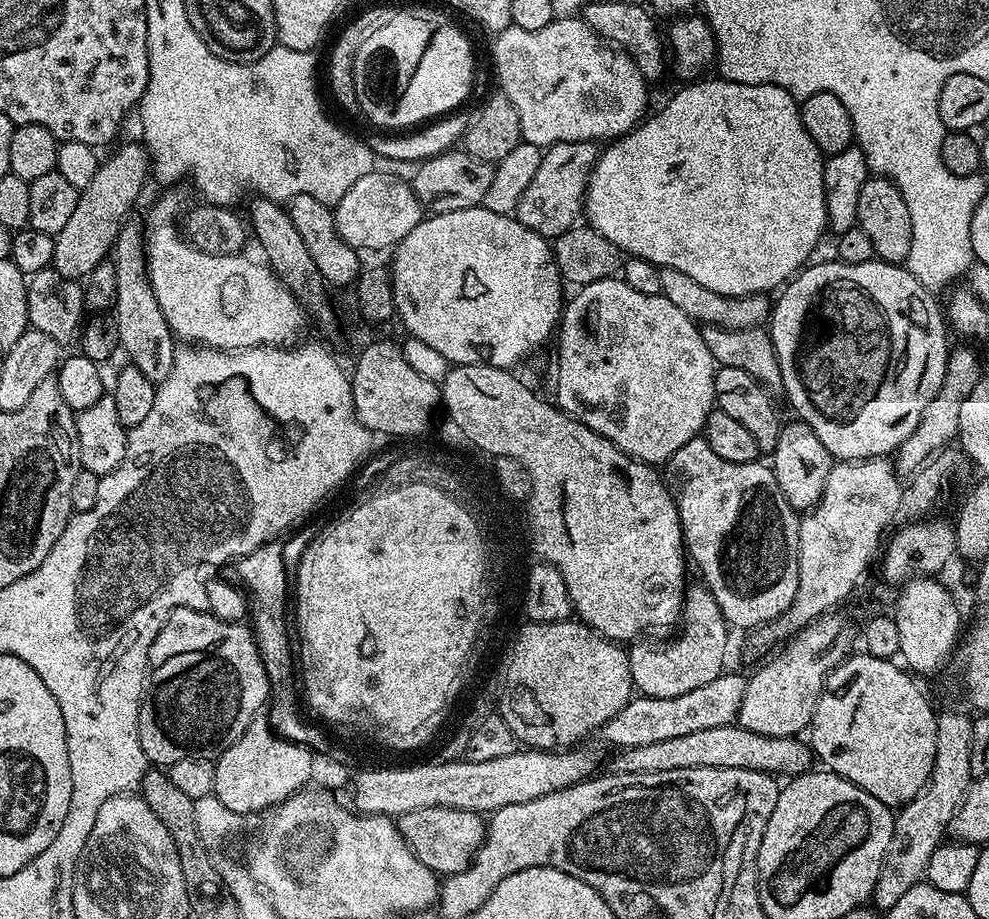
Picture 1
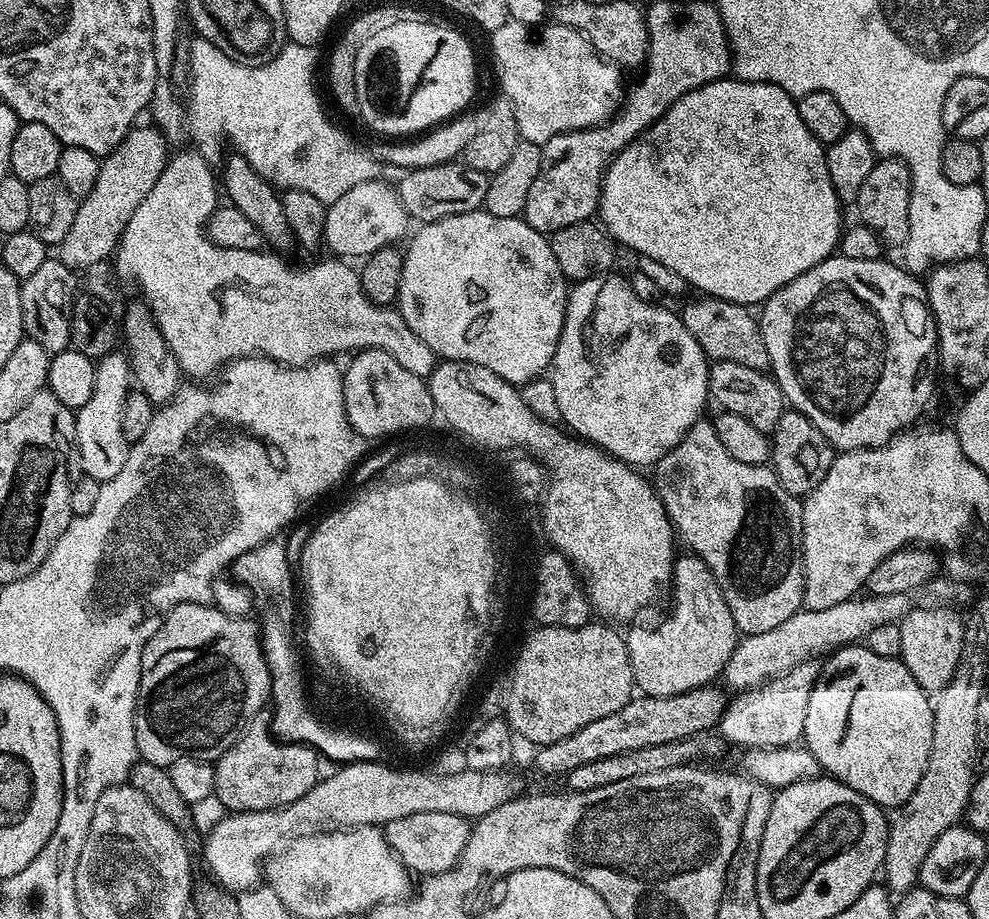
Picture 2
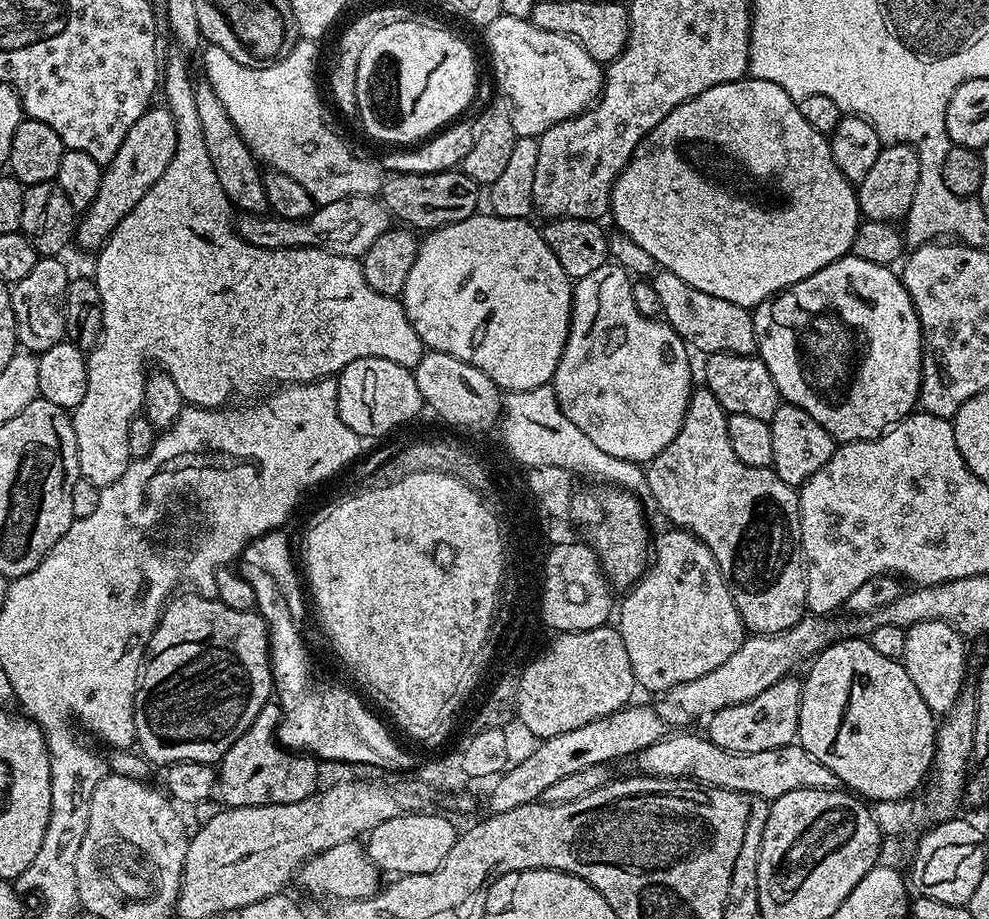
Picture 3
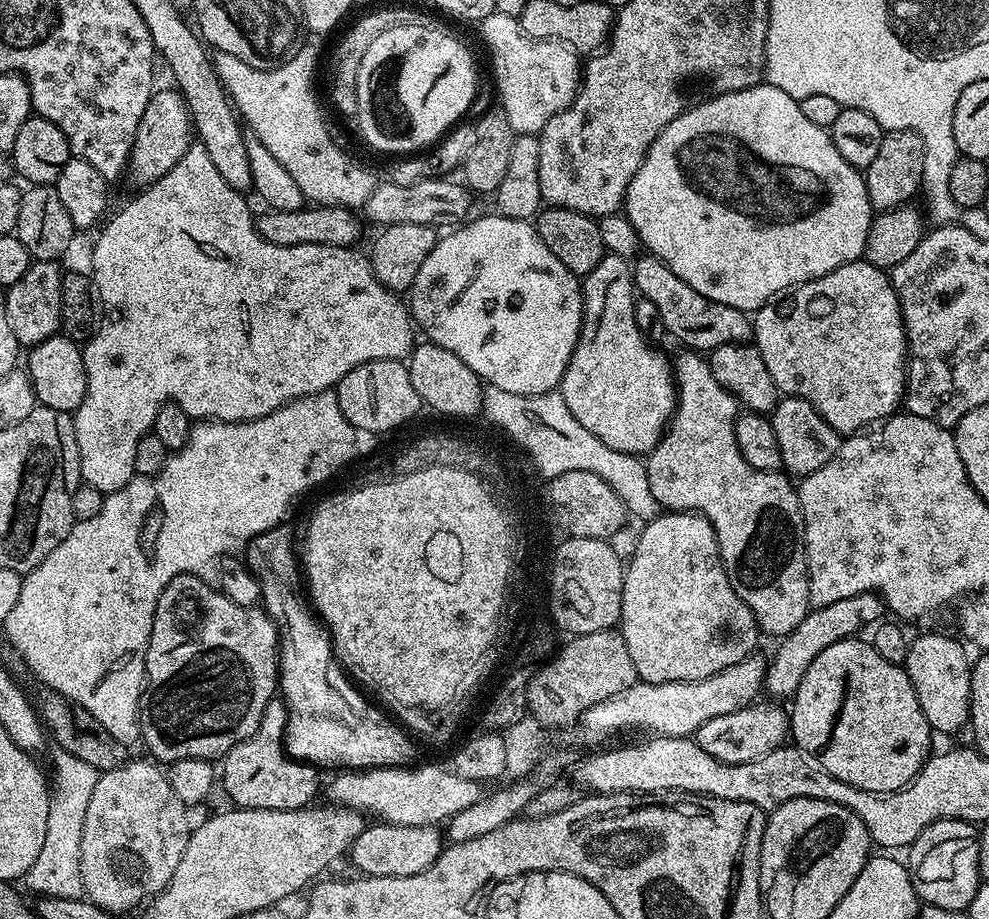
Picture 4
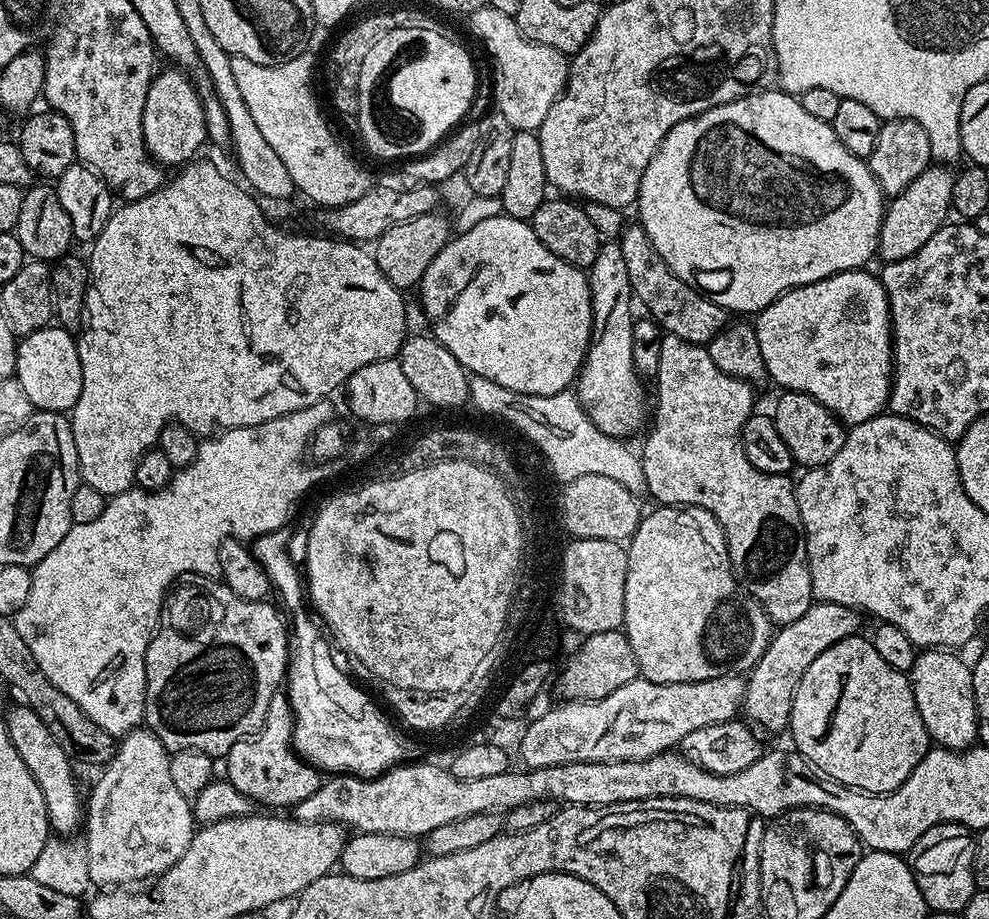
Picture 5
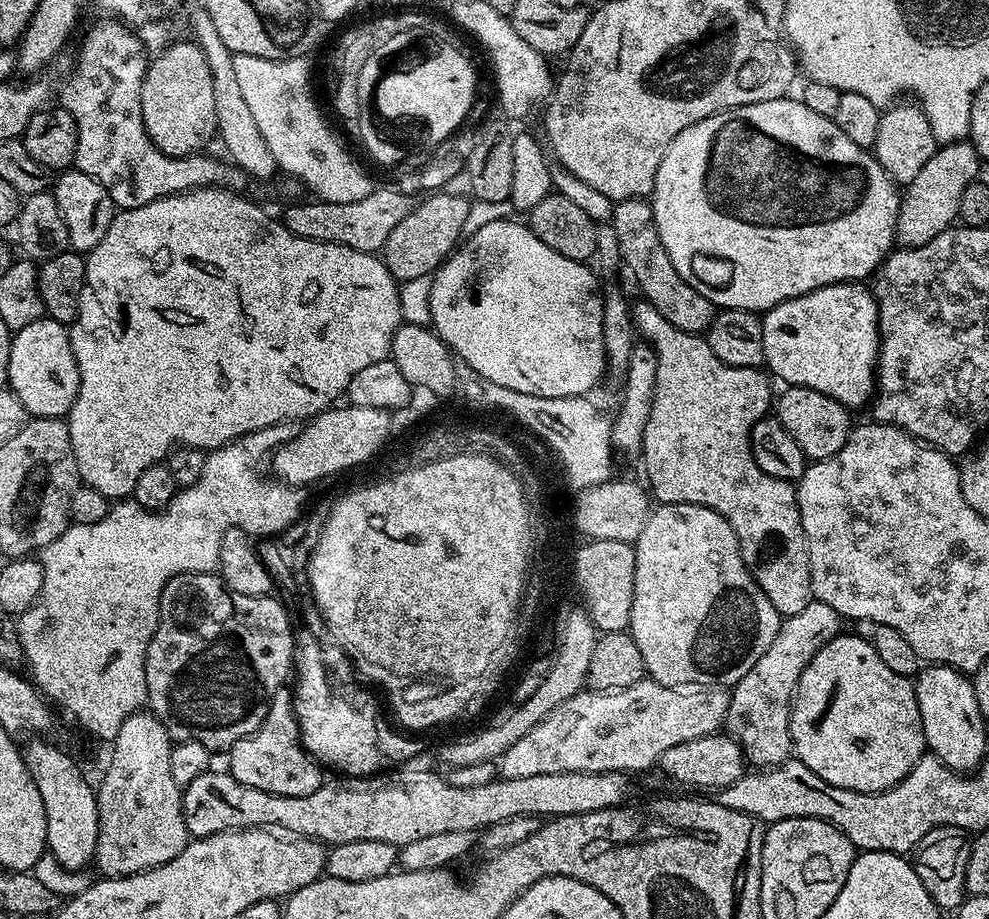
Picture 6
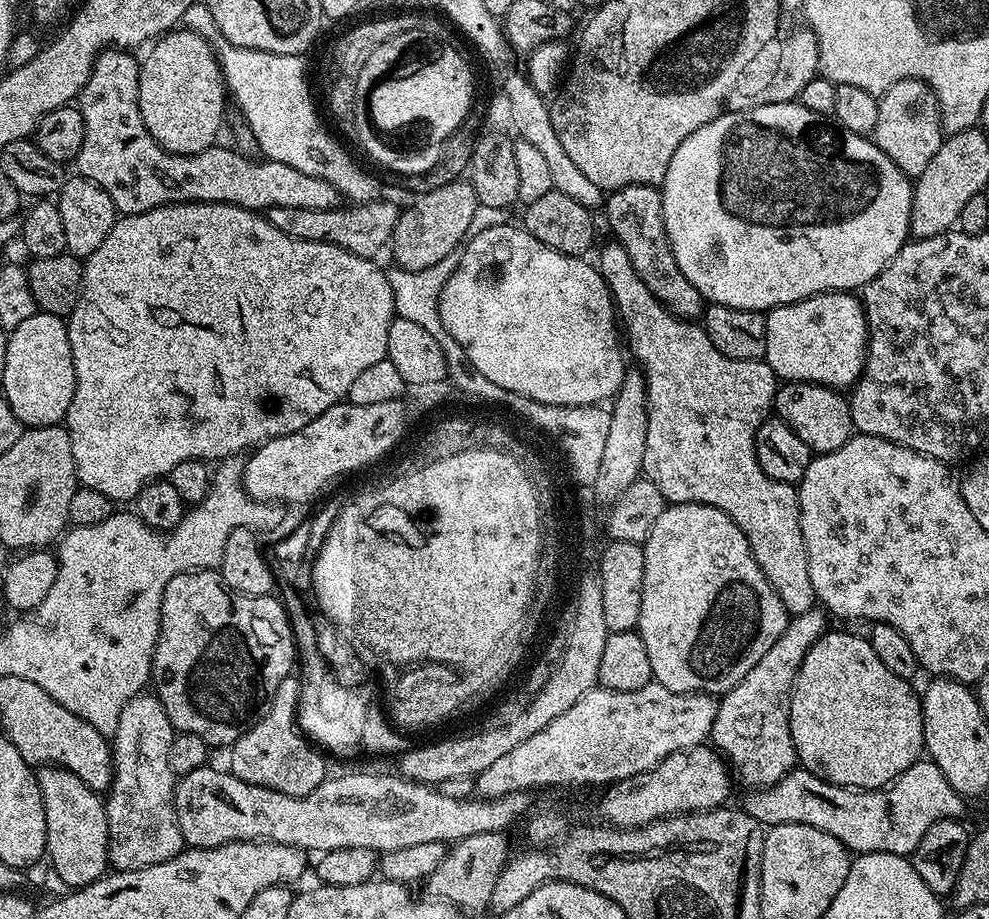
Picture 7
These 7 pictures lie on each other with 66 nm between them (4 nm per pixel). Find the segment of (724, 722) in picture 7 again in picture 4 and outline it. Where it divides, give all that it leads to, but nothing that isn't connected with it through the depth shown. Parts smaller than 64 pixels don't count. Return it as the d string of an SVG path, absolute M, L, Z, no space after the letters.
M863 592L854 594L854 598L842 598L839 602L830 602L830 606L821 608L813 607L802 622L793 632L779 641L776 653L770 656L768 660L768 669L764 675L763 691L769 692L769 697L780 698L776 696L785 696L791 698L795 696L806 670L810 670L810 662L826 650L826 646L834 646L834 642L839 640L851 640L864 627L875 625L881 619L880 615L885 615L886 609L883 600L876 592Z

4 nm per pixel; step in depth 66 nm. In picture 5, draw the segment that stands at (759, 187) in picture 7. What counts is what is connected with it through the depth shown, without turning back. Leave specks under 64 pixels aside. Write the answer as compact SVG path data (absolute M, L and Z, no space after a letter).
M769 90L743 96L729 104L714 106L702 114L678 122L678 126L674 126L674 130L670 130L670 134L666 134L666 138L660 143L654 158L650 158L646 174L642 174L634 211L640 215L637 216L638 223L646 230L650 242L654 242L654 250L662 254L666 266L670 266L670 270L674 270L674 274L682 278L682 282L697 288L703 296L709 296L715 304L722 306L729 313L759 314L783 292L792 288L818 282L839 272L863 269L867 265L864 263L871 256L877 255L878 234L885 207L886 197L874 174L868 169L867 159L850 154L850 150L846 150L846 146L838 142L838 134L834 134L832 125L822 122L822 118L813 118L811 114L806 114L795 95L783 90Z

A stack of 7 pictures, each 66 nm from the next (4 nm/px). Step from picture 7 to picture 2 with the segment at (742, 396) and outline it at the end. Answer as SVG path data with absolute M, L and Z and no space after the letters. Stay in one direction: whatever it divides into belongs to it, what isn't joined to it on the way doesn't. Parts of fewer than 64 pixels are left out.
M702 418L694 427L686 434L686 438L682 438L682 442L678 442L678 446L674 446L674 450L670 450L656 465L654 466L654 487L657 494L660 495L662 506L666 510L668 519L672 522L675 535L684 539L684 544L691 555L702 558L702 562L706 562L706 566L710 566L710 574L714 574L714 578L718 582L718 586L722 590L722 598L726 598L726 606L730 606L730 614L736 623L737 633L744 636L753 636L754 634L766 634L766 630L774 630L780 628L782 622L786 622L786 618L793 616L795 612L801 611L804 603L804 561L800 550L800 535L802 534L802 504L795 496L784 489L778 482L775 471L771 467L759 464L758 466L750 466L746 462L738 462L738 458L734 458L726 450L726 446L722 446L722 442L718 439L718 430L714 430L712 420Z

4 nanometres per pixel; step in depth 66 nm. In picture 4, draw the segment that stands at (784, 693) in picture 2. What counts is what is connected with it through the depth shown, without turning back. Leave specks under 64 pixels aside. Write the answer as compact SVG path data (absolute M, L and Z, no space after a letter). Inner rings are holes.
M753 702L747 708L734 710L734 714L718 714L718 718L710 718L694 734L694 739L706 754L718 758L727 764L750 762L762 754L770 754L781 747L790 736L790 716L779 708L779 703L760 704ZM785 739L785 740L784 740Z

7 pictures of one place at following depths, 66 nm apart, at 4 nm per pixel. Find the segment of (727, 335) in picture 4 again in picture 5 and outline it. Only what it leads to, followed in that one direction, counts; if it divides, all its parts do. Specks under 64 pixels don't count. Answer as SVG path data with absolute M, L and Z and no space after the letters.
M629 223L624 231L620 233L618 243L626 261L626 270L630 274L633 297L639 303L640 300L644 303L643 311L651 316L667 335L677 336L691 344L703 344L706 346L729 323L730 316L725 308L715 304L709 296L703 296L697 288L692 288L686 282L682 282L682 278L678 278L674 274L674 270L670 270L670 266L666 266L662 254L658 254L654 250L654 242L650 242L646 230L640 223Z

